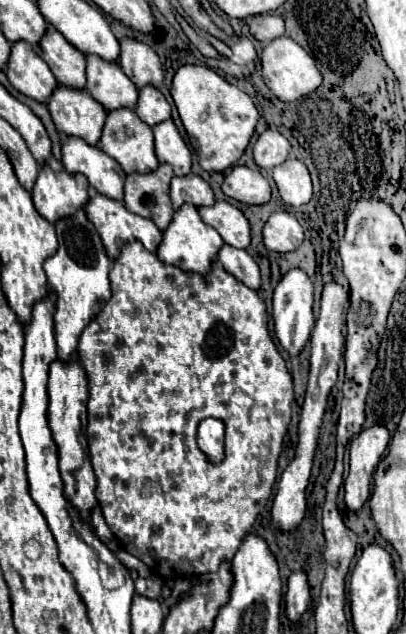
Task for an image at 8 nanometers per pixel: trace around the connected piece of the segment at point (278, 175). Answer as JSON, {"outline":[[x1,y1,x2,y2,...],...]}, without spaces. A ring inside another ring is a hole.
{"outline":[[287,159,285,163,273,169,273,179,277,183,279,195,287,205,301,207,309,203,311,191,311,177,307,167,297,159]]}

